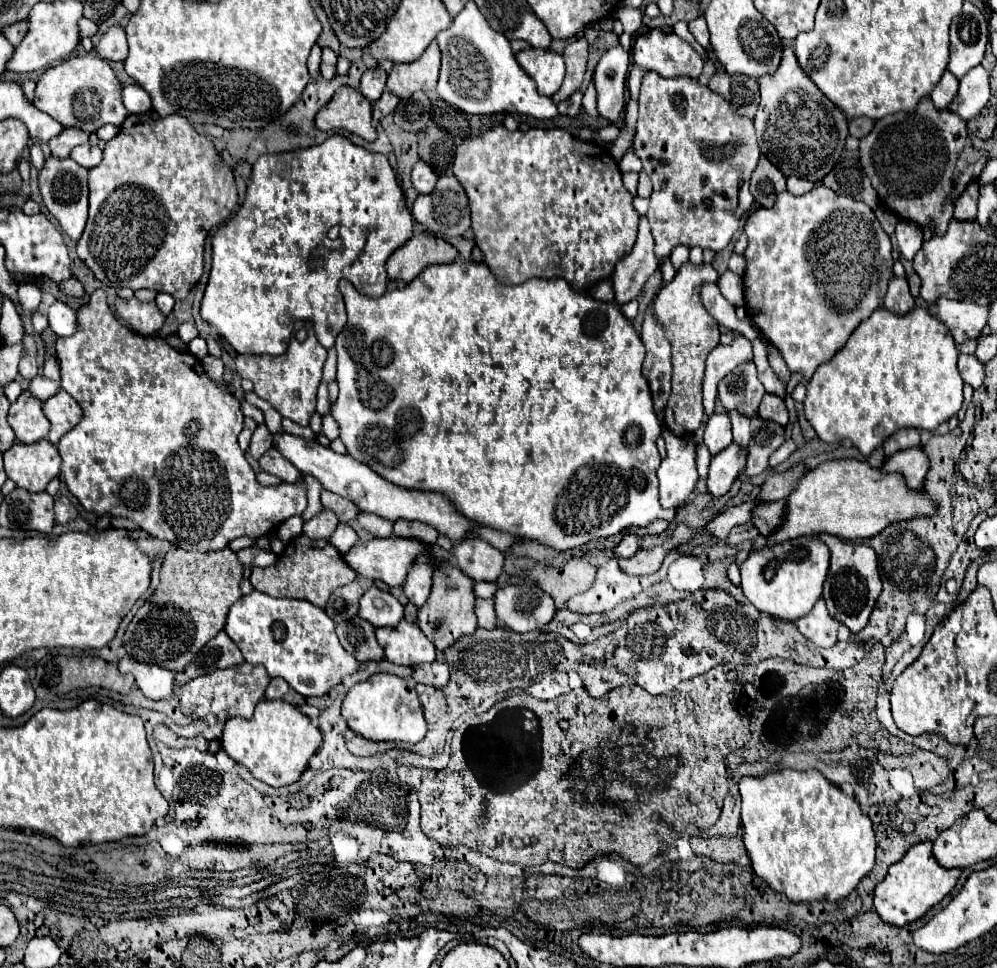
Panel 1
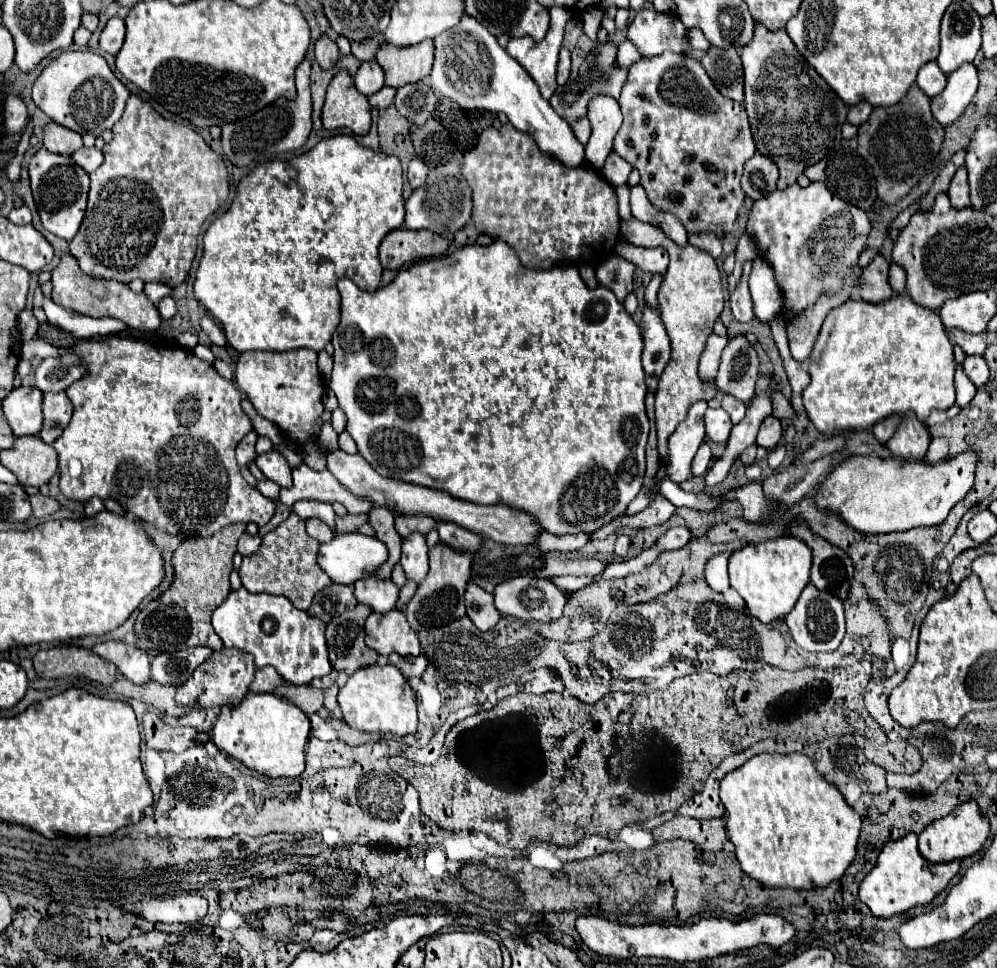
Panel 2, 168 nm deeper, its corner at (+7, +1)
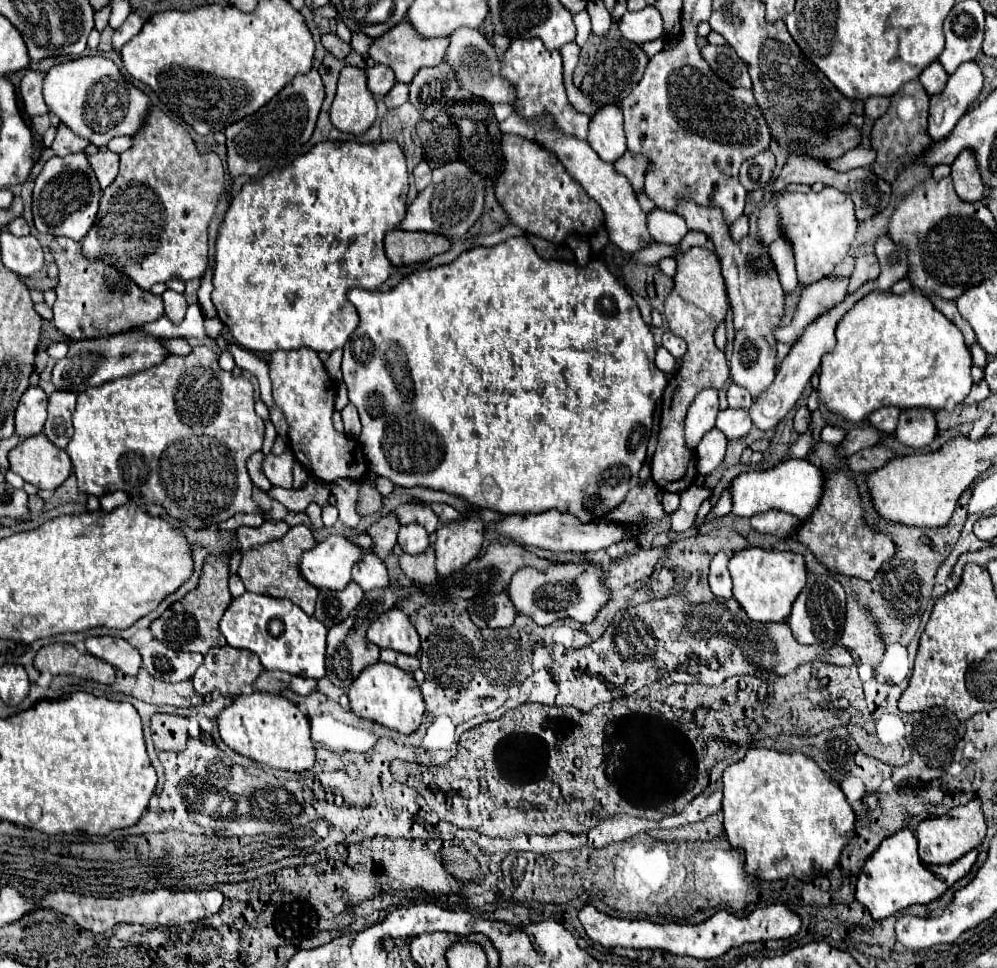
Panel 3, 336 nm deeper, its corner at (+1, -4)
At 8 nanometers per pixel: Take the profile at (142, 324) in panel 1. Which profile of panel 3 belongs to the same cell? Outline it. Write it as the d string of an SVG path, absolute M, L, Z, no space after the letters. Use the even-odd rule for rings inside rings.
M53 238L49 244L59 268L59 282L55 286L57 300L53 304L53 324L69 340L99 338L109 334L127 332L135 326L155 322L163 316L163 298L141 290L133 280L123 278L119 270L105 264L103 260L89 260L83 254L81 242L69 238Z

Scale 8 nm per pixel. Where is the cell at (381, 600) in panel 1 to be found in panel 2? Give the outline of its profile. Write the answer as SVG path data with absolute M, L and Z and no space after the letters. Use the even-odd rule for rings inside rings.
M375 575L363 577L355 583L355 597L361 605L367 605L373 613L385 615L395 609L399 587L393 581L381 581Z

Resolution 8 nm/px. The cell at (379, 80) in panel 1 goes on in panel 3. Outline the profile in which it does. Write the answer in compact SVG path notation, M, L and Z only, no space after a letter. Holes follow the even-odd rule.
M377 64L367 70L367 86L375 96L385 96L395 86L395 74L389 66Z

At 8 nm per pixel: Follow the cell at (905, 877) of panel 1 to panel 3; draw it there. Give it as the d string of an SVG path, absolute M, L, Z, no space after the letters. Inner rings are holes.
M903 828L891 836L887 836L879 848L865 860L855 886L855 898L869 910L875 920L883 920L893 916L899 910L905 910L913 904L929 904L939 898L949 886L953 886L959 878L963 878L971 866L975 864L979 848L973 848L969 854L959 858L957 862L945 866L931 866L919 860L917 854L917 838L911 830Z

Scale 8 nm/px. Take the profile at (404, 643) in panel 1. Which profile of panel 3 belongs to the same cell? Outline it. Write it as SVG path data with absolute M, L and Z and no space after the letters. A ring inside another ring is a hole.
M391 608L373 620L367 628L367 640L379 648L391 648L395 652L411 656L415 656L419 650L419 634L409 616L399 608Z

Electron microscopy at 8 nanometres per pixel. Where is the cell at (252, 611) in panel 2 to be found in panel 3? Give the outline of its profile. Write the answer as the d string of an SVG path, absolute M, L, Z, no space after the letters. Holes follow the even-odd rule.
M245 592L239 598L233 598L231 606L227 608L221 620L221 632L229 646L255 652L265 670L283 670L315 680L325 676L327 628L289 600L275 600L271 596Z

